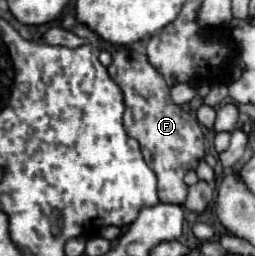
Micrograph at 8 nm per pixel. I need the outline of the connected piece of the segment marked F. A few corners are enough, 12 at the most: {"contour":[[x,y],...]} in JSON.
{"contour":[[120,48],[108,72],[124,128],[182,204],[204,158],[198,120],[170,100],[146,54]]}

